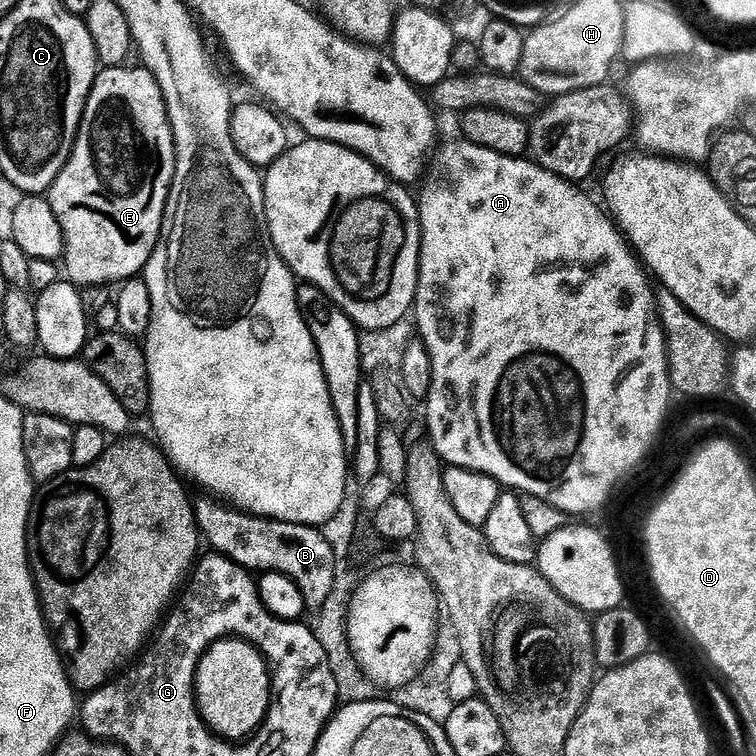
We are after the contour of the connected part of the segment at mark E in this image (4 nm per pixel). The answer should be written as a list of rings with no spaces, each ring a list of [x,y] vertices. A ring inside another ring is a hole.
[[[132,67],[104,68],[97,75],[88,95],[74,150],[46,196],[62,226],[63,271],[68,271],[67,279],[77,286],[116,286],[139,277],[147,268],[160,237],[176,173],[176,143],[159,80],[147,67]]]

